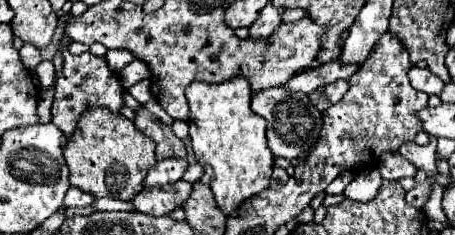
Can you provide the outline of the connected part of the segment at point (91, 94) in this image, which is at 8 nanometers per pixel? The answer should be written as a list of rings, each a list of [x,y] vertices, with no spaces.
[[[63,49],[63,75],[55,81],[55,101],[53,101],[53,123],[65,133],[67,139],[71,139],[71,135],[75,133],[73,129],[79,123],[79,117],[95,107],[107,107],[113,113],[121,113],[121,109],[125,107],[123,101],[123,85],[119,81],[119,73],[115,73],[109,65],[105,57],[97,57],[91,55],[89,51],[83,55],[71,55],[69,49]]]

